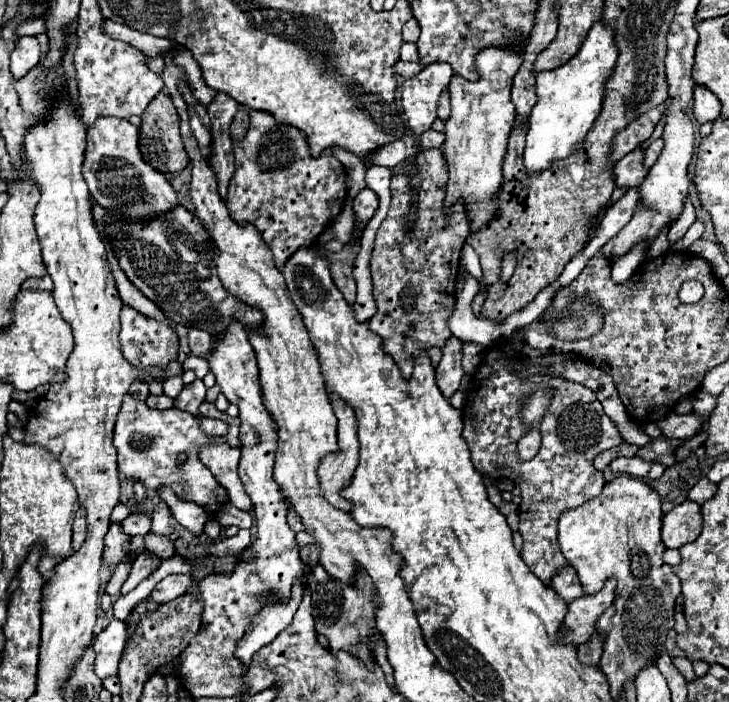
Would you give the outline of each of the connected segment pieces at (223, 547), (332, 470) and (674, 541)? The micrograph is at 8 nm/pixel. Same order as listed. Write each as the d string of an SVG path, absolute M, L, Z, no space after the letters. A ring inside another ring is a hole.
M240 529L238 535L234 535L234 537L230 537L230 539L224 539L224 541L220 541L218 545L212 545L212 553L218 555L218 557L224 557L224 555L236 557L236 555L242 553L244 549L248 549L250 543L252 543L250 531L248 531L248 529Z
M330 393L330 401L332 401L332 409L338 417L338 445L340 445L340 451L338 453L332 453L328 455L322 463L320 463L320 469L318 469L318 479L320 479L320 487L322 487L322 495L324 499L334 505L336 509L342 509L342 511L350 511L352 503L346 501L340 491L344 487L348 487L348 483L352 481L352 475L356 471L356 463L358 463L358 451L360 451L360 443L358 443L358 423L356 423L356 415L352 411L352 407L348 407L348 403L344 403L338 395L332 395Z
M686 499L662 519L662 541L668 549L678 549L694 541L702 531L700 505Z

